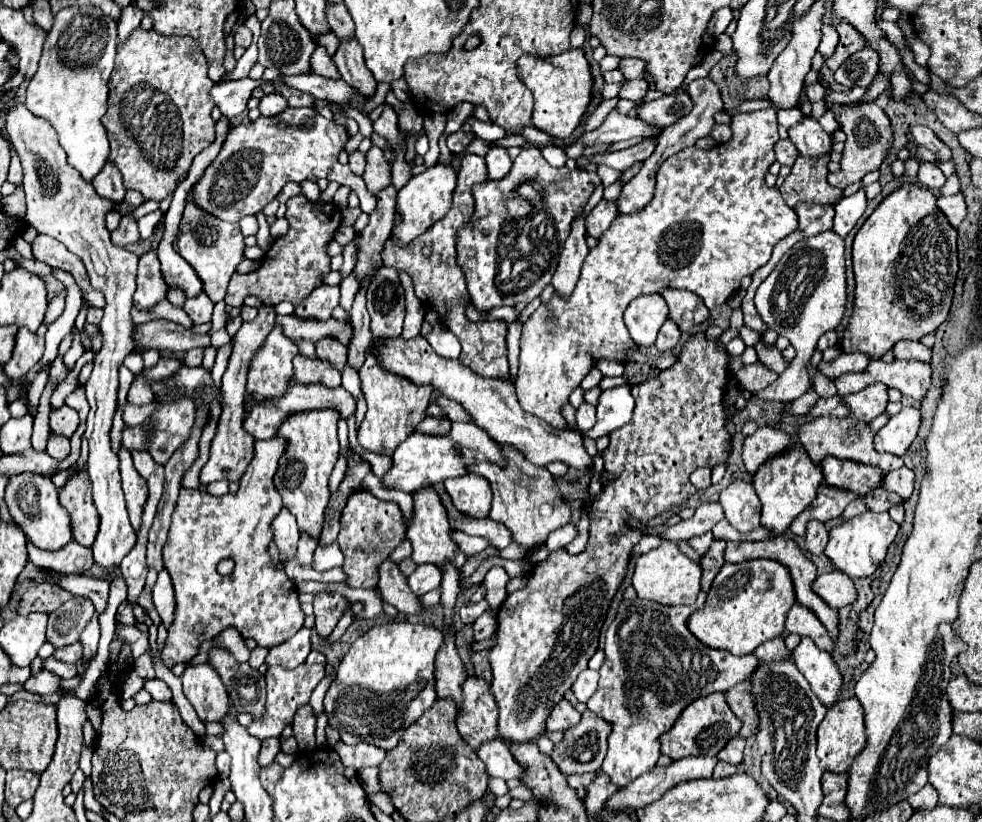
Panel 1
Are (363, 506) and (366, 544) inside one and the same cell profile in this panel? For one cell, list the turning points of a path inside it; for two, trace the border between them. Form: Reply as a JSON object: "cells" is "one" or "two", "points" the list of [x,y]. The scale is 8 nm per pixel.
{"cells":"one","points":[[368,542]]}

